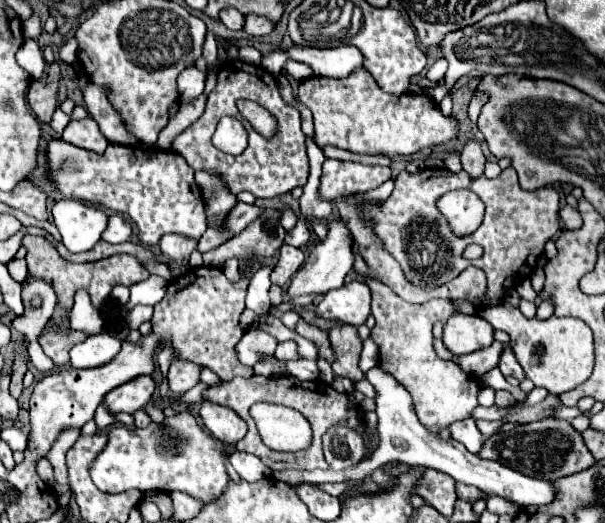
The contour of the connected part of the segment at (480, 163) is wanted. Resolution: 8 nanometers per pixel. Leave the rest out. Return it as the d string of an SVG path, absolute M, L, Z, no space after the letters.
M471 146L471 152L463 154L463 170L469 176L479 178L483 174L483 166L485 166L485 156L481 152L481 146Z

